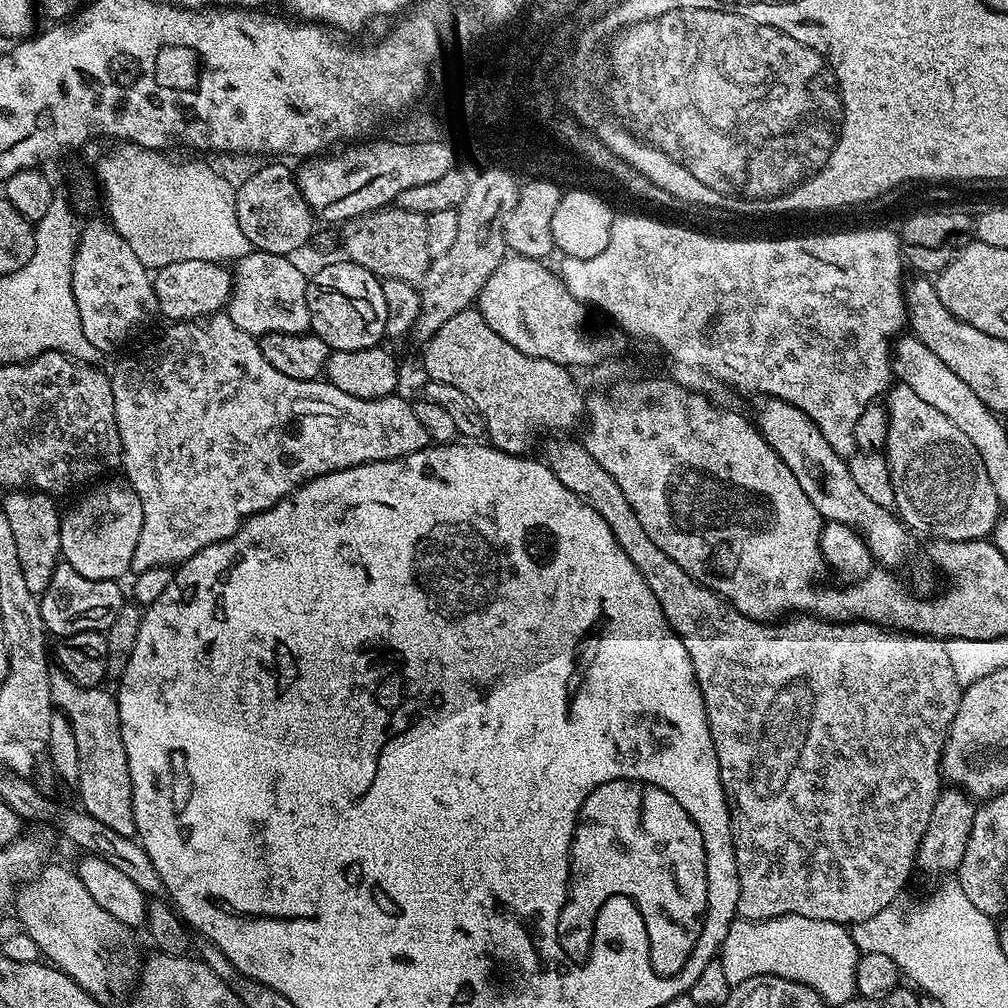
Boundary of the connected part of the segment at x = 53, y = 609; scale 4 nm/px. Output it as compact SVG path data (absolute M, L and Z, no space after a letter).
M63 562L57 564L50 586L46 586L43 596L39 597L40 613L45 629L53 637L59 638L79 632L102 632L114 622L118 610L126 603L126 592L115 580L95 580L82 578L74 566Z

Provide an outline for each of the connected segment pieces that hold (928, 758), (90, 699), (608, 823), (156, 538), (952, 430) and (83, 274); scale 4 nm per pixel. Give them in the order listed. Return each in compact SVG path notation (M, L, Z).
M564 438L549 440L552 441L544 448L548 468L556 475L558 482L566 486L566 490L574 490L578 498L594 506L594 510L598 510L598 514L606 518L606 526L610 526L618 546L626 550L626 558L630 558L630 562L638 566L638 574L646 578L646 586L650 586L654 598L658 598L658 606L662 606L666 622L675 630L678 638L682 638L682 646L686 646L686 654L690 654L710 726L710 738L714 742L714 754L718 758L722 786L731 805L732 837L738 858L740 883L737 917L741 920L768 920L784 915L801 915L803 918L851 926L866 922L866 918L874 918L878 910L886 910L886 906L897 903L901 899L900 891L903 890L904 883L914 873L916 851L920 849L922 834L926 834L930 810L934 810L934 802L942 791L940 759L944 753L948 731L954 722L954 714L958 714L960 705L962 685L958 678L954 678L944 640L889 630L878 624L869 624L867 620L821 620L815 614L796 614L779 622L751 620L749 616L734 610L734 606L730 606L717 592L711 592L709 588L690 578L690 574L686 574L686 570L682 570L682 566L678 566L674 558L662 554L662 550L658 550L658 546L650 542L646 530L642 530L642 522L638 522L638 514L630 510L630 502L626 502L626 494L622 494L618 482L614 482L614 478L610 478L610 474L606 474L606 470L602 470L602 466L598 466L594 458L590 458L583 443L566 442L564 440L567 439Z
M59 666L49 667L48 673L50 674L50 698L53 705L59 711L63 712L68 717L68 721L72 723L74 730L74 739L78 745L78 778L74 785L75 791L80 791L79 807L86 814L90 814L94 818L98 818L98 822L102 822L105 826L110 826L110 830L114 830L114 834L122 834L123 836L136 836L136 823L134 822L134 802L132 801L132 783L130 782L130 762L126 762L126 746L122 742L122 726L120 725L120 715L118 714L118 702L115 695L111 691L107 692L107 687L97 686L95 688L83 688L78 682L74 682L68 675L64 673Z
M611 780L602 786L598 786L586 798L586 802L582 802L580 807L580 815L576 818L576 829L572 832L572 850L568 853L568 896L564 899L564 905L560 911L558 918L558 938L560 945L564 951L565 957L572 962L583 962L588 959L593 947L592 931L596 928L596 915L600 912L600 907L607 902L611 896L625 896L628 900L636 903L636 908L640 911L639 919L642 921L642 927L648 932L648 942L652 953L652 965L658 976L673 976L682 971L682 966L686 966L686 962L690 956L696 956L695 948L698 946L698 937L702 935L702 929L706 927L706 890L708 883L706 882L706 854L704 853L704 844L702 842L702 834L696 828L696 824L686 814L686 810L682 810L682 806L678 806L678 802L674 802L674 798L670 798L670 794L666 794L666 790L662 790L653 784L647 784L641 780Z
M217 314L201 321L182 320L167 325L168 329L153 344L148 344L137 356L124 360L116 369L111 369L110 379L114 390L114 418L118 422L120 435L120 454L122 472L128 475L127 483L136 491L142 502L142 534L138 534L138 546L134 546L134 558L131 571L150 570L154 566L179 566L185 560L198 554L211 544L229 540L240 527L254 514L272 508L282 498L286 498L296 488L301 488L308 480L322 474L337 472L343 468L353 468L359 464L382 462L402 458L406 454L414 454L418 450L429 447L430 441L426 426L418 422L418 414L411 403L393 394L377 400L363 400L346 394L327 379L299 380L281 374L266 362L262 355L257 337L246 334L229 318L227 314Z
M899 382L893 383L887 389L887 396L888 433L886 434L883 451L886 453L888 468L892 472L894 502L896 503L895 511L900 519L904 521L909 529L916 530L916 527L920 527L924 532L933 532L931 535L937 540L982 540L991 537L996 521L1002 515L1002 505L998 494L994 494L994 486L990 486L990 474L986 474L986 466L982 462L974 442L970 442L970 438L966 438L966 434L962 434L962 430L958 430L958 426L954 426L954 422L950 422L950 418L946 418L946 414L941 414L940 411L934 410L934 406L930 406L927 402L922 402L922 398L918 398L918 394L914 394L914 390L910 390L910 386Z
M103 223L92 224L81 231L76 242L76 259L72 261L72 289L74 302L78 302L78 318L82 318L82 330L86 330L86 338L90 338L100 354L122 347L131 336L143 330L144 324L158 316L152 276L136 257L137 249L128 243L123 231L117 230L111 223Z

